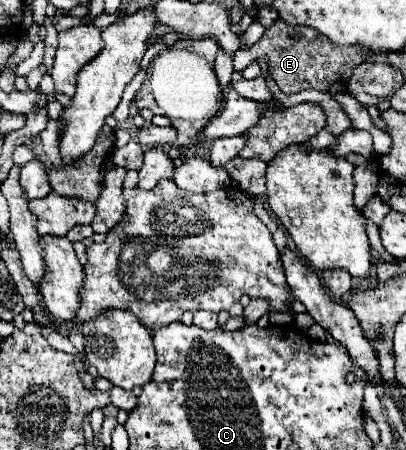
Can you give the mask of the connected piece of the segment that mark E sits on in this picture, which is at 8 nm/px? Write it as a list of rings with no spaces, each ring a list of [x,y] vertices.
[[[277,20],[271,28],[265,30],[263,38],[249,46],[240,48],[233,56],[233,68],[241,72],[255,60],[265,60],[267,72],[271,80],[281,88],[285,94],[295,94],[307,88],[315,88],[327,94],[347,92],[345,86],[353,74],[353,68],[363,62],[363,46],[337,46],[329,42],[321,32],[305,26],[289,26],[283,20]]]

